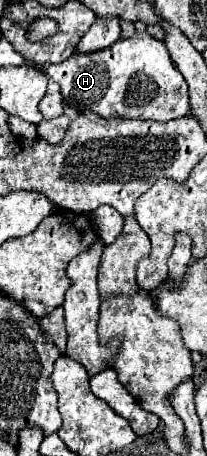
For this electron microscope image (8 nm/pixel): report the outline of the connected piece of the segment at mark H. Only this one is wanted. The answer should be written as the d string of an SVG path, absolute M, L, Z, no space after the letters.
M142 21L134 23L136 33L128 39L118 39L114 45L96 51L96 53L74 53L68 61L60 65L48 65L46 75L60 85L62 97L78 113L94 113L100 117L122 117L122 119L152 119L152 121L170 121L190 113L186 81L178 69L174 69L166 47L162 41L154 39Z

